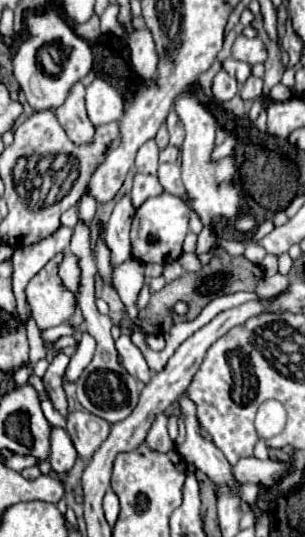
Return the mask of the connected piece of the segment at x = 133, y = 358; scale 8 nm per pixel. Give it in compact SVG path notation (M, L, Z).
M121 335L115 343L117 343L117 351L119 351L121 359L123 359L125 369L131 375L135 375L141 385L149 383L149 379L153 377L153 371L147 367L147 361L145 361L141 349L127 335Z

